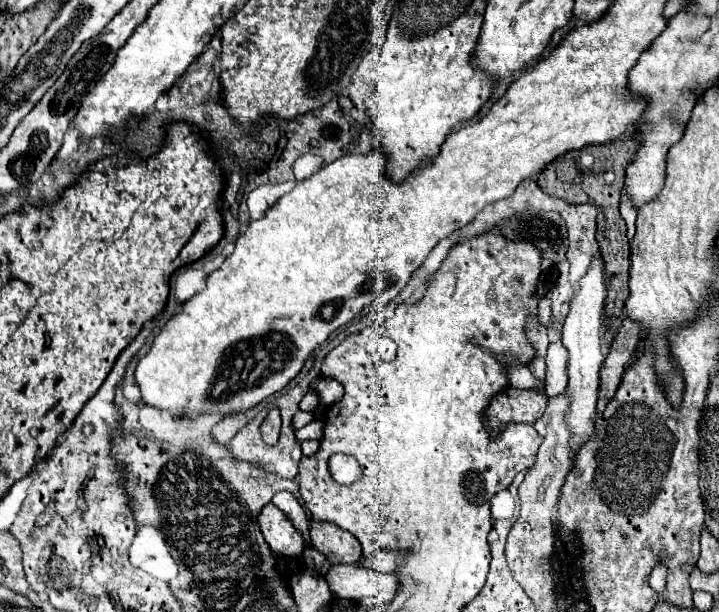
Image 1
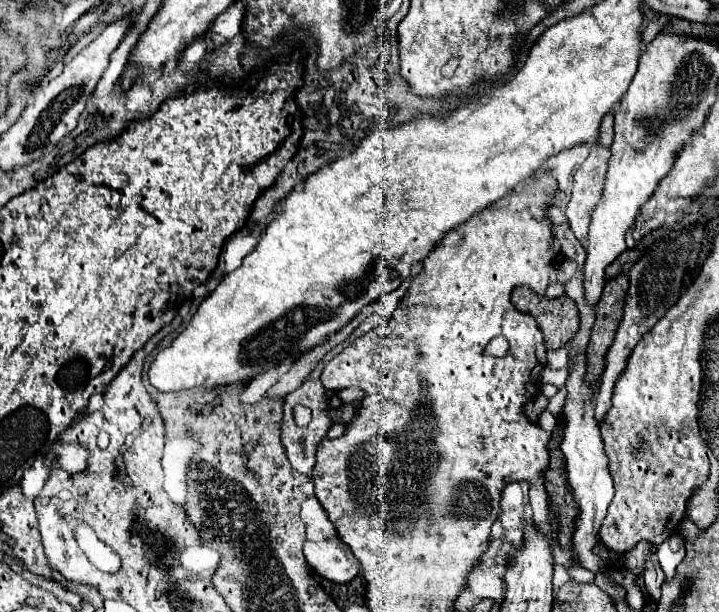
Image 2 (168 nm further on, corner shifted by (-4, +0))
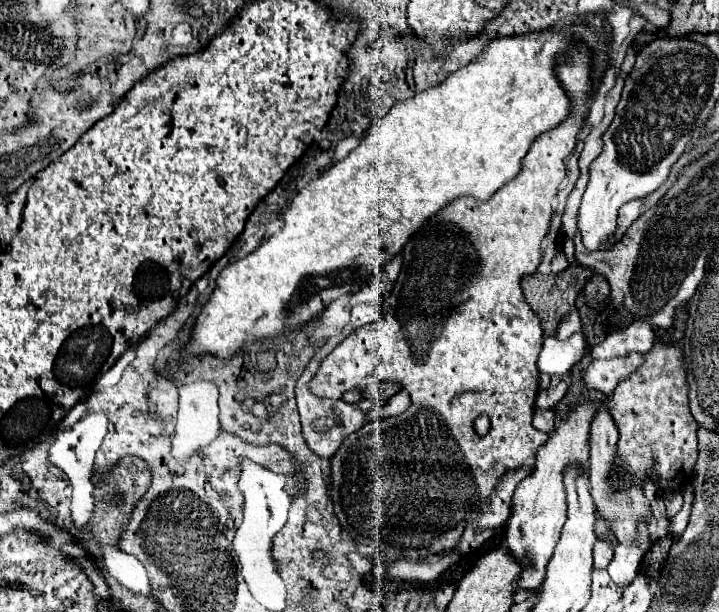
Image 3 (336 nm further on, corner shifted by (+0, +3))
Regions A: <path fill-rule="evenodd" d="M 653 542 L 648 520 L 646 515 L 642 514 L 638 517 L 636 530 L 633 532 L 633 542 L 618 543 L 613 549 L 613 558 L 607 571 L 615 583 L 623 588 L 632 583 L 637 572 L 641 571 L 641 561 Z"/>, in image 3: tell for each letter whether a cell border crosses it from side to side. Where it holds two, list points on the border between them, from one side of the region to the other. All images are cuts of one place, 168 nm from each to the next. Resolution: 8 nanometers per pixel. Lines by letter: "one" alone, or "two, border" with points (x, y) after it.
A: one

